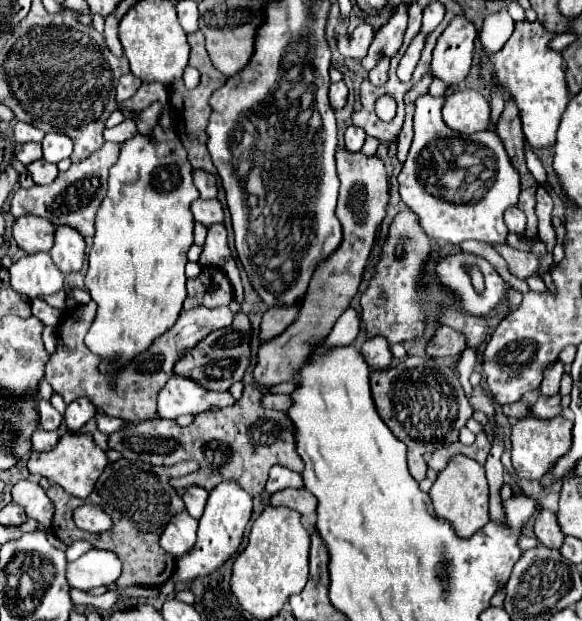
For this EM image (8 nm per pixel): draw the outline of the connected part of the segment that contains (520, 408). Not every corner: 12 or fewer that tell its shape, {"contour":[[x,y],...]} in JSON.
{"contour":[[525,400],[503,406],[503,414],[517,420],[529,416]]}

